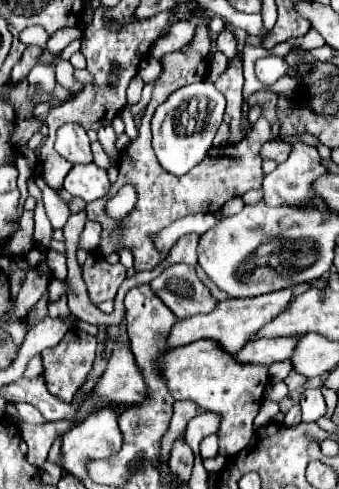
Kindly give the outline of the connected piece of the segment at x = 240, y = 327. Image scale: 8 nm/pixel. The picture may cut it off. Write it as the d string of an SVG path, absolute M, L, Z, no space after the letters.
M284 289L284 291L266 293L266 295L248 297L248 299L220 301L216 305L216 309L208 315L194 315L194 317L188 317L188 319L178 319L176 325L170 329L170 333L166 337L166 347L174 349L174 347L180 347L180 345L200 341L200 339L212 339L224 351L236 353L244 343L248 343L248 337L252 337L260 327L264 327L268 321L272 321L272 317L282 313L288 307L290 299L292 299L292 291Z

